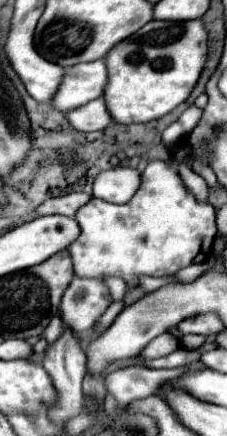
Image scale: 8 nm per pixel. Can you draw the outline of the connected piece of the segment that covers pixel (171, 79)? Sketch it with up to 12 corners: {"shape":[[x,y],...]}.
{"shape":[[202,19],[150,21],[106,57],[116,123],[184,103],[208,59]]}

